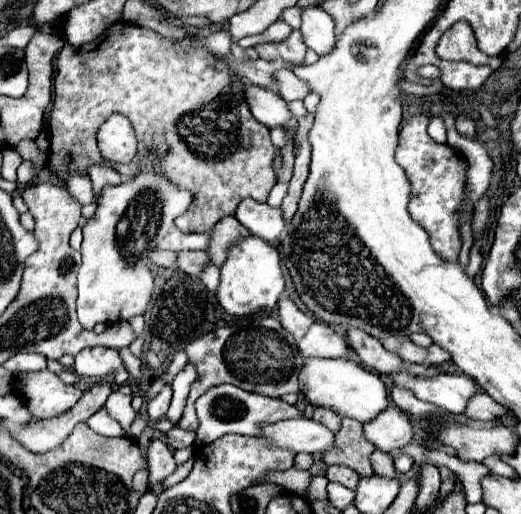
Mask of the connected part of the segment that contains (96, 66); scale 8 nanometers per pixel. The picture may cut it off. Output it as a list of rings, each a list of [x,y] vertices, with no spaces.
[[[113,24],[103,36],[79,48],[66,43],[57,56],[55,102],[49,118],[49,168],[53,174],[57,174],[59,180],[65,180],[67,174],[87,174],[89,166],[105,162],[103,156],[95,152],[95,134],[107,116],[115,112],[125,114],[137,134],[139,152],[131,164],[117,166],[115,170],[127,180],[135,178],[139,164],[145,160],[153,146],[153,136],[161,132],[169,146],[167,154],[161,158],[161,174],[167,176],[175,186],[193,194],[191,206],[183,216],[175,220],[175,224],[183,232],[209,232],[215,222],[219,222],[219,218],[235,214],[235,206],[243,198],[253,198],[259,202],[267,200],[269,190],[277,182],[273,170],[275,146],[271,142],[269,128],[257,122],[249,110],[249,104],[243,96],[245,86],[241,76],[213,52],[201,48],[177,52],[175,44],[175,38],[159,36],[157,32],[135,24]]]

